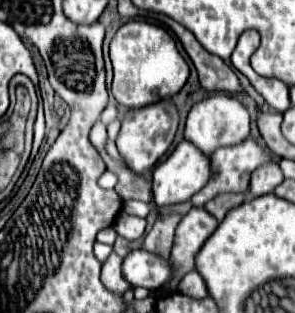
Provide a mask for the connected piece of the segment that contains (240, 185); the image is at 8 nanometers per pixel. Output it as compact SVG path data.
M245 139L233 147L217 149L211 155L213 177L199 193L191 197L191 203L195 207L203 207L219 193L247 193L253 169L267 161L271 161L271 157L253 139Z

